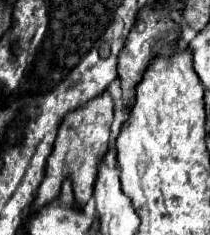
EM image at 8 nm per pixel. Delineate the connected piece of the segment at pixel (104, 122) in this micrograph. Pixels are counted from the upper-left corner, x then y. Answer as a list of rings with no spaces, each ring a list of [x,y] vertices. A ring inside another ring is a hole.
[[[109,92],[93,98],[85,106],[77,108],[73,114],[65,116],[65,120],[59,126],[59,134],[57,134],[57,140],[53,144],[53,152],[47,160],[47,174],[45,174],[45,178],[37,190],[37,196],[29,208],[31,214],[45,208],[47,204],[51,204],[59,196],[65,180],[71,180],[75,208],[81,210],[87,204],[87,200],[93,196],[93,186],[95,186],[95,178],[99,172],[99,162],[109,148],[111,122],[113,122],[113,100],[111,100]]]

